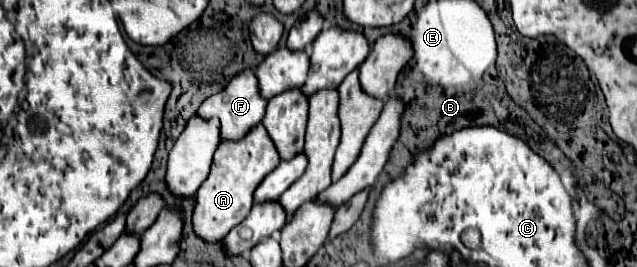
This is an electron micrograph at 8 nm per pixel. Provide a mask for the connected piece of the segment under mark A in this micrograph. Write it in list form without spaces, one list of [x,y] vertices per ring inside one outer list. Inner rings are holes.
[[[255,126],[245,138],[237,142],[221,142],[215,150],[211,172],[195,196],[193,208],[193,232],[207,244],[215,244],[229,234],[239,222],[243,222],[253,206],[253,192],[261,180],[279,164],[277,150],[263,128]]]

